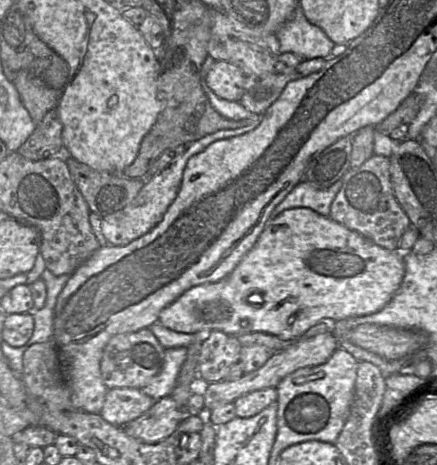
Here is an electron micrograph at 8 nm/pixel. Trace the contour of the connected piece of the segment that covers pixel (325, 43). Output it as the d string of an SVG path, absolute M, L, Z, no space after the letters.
M298 4L293 16L275 33L280 52L293 52L304 60L325 58L331 53L335 43L318 26L312 24Z

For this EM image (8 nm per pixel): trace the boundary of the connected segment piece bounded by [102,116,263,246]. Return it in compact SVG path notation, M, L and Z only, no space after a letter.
M260 116L247 126L236 129L219 130L194 141L186 152L174 159L161 172L154 176L147 176L144 186L130 204L121 210L103 216L102 230L108 244L113 246L125 246L153 229L162 220L168 207L175 200L181 186L183 172L188 160L193 155L202 152L206 147L217 140L240 136L254 130L260 125L262 118L263 117Z

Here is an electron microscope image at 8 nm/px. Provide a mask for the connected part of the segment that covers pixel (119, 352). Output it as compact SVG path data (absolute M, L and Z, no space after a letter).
M149 328L117 334L104 348L101 360L102 378L108 389L118 387L141 389L161 371L164 360L165 348Z

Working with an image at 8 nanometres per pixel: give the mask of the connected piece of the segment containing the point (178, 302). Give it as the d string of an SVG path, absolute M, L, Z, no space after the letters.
M310 208L284 210L271 218L255 245L227 277L190 288L160 312L158 322L188 334L218 330L232 336L263 332L281 339L300 337L320 322L365 316L381 310L403 280L402 253L386 250Z

